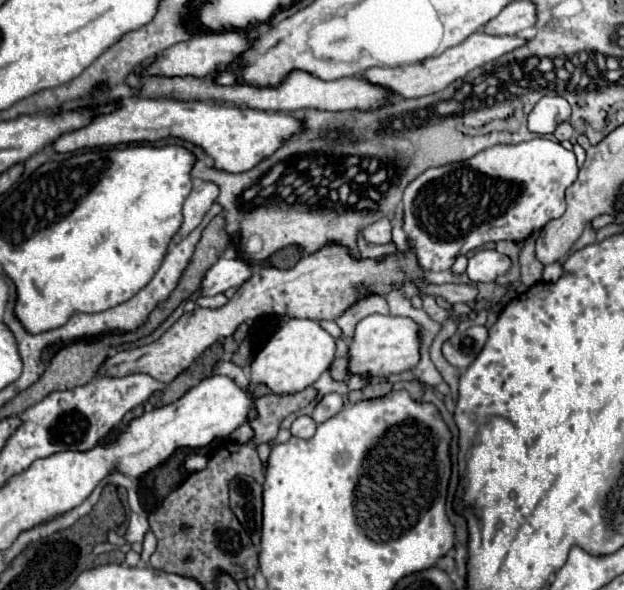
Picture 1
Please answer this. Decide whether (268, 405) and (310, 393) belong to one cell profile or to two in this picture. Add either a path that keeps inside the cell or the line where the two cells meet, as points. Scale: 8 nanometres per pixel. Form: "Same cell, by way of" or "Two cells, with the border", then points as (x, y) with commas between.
Same cell, by way of (289, 406)

